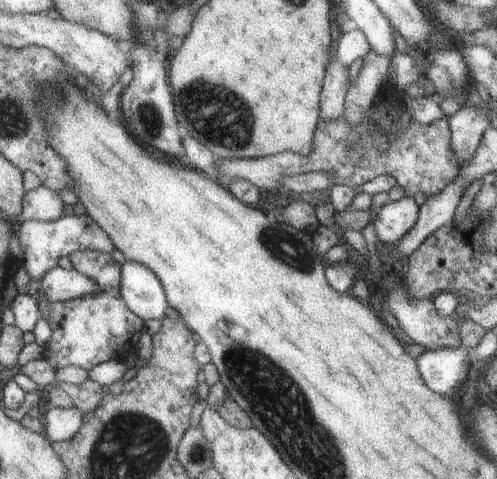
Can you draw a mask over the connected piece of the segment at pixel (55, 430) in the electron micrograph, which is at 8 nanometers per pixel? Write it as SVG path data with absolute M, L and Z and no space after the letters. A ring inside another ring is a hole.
M77 406L71 410L51 408L43 420L47 422L47 438L51 440L51 444L55 444L67 442L77 436L85 424L85 414Z

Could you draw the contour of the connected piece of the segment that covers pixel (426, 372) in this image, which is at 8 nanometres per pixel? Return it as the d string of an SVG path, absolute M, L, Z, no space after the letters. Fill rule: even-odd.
M439 348L425 350L417 358L419 374L431 392L453 396L457 388L467 380L467 370L475 356L471 356L471 348Z

